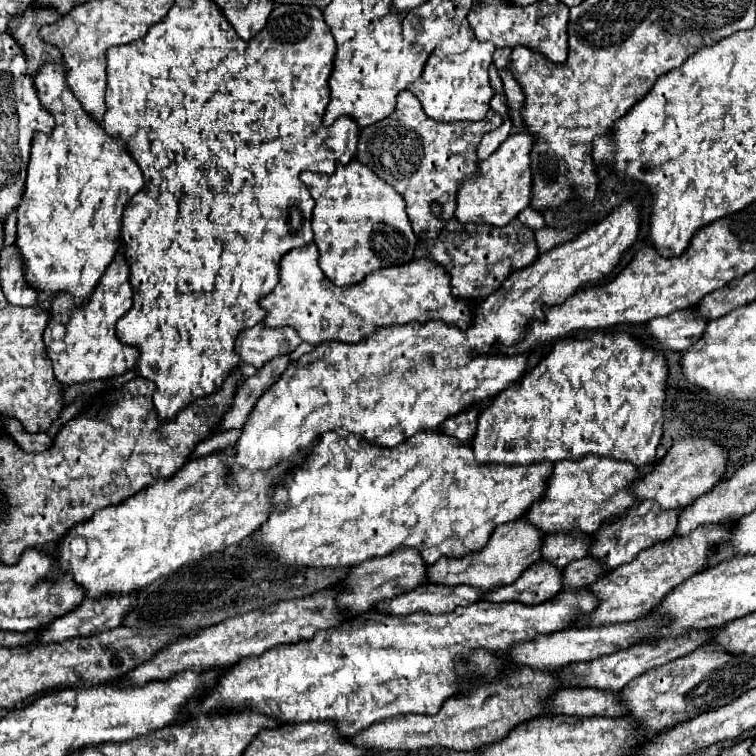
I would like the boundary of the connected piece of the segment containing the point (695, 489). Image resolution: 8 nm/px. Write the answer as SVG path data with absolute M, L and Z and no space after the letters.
M684 438L674 442L670 452L642 480L632 484L632 490L642 500L656 500L662 508L684 508L698 496L704 496L720 482L726 472L728 452L708 438Z

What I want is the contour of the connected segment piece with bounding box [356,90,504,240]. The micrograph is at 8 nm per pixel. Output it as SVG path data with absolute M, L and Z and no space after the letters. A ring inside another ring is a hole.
M404 90L398 94L396 110L388 118L362 128L356 160L396 188L406 202L406 214L412 222L414 234L428 240L438 236L446 220L452 218L456 210L456 190L462 178L476 172L476 148L482 136L498 128L502 122L502 116L494 110L490 110L482 122L436 122L424 114L418 98ZM434 202L440 204L440 214L432 212Z

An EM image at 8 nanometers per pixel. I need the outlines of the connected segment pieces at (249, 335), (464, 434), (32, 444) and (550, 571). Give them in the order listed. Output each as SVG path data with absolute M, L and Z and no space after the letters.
M256 324L238 336L236 352L246 364L262 368L272 358L294 352L300 342L302 340L294 328L268 328L264 324Z
M476 406L476 408L470 408L470 410L460 412L458 416L452 416L452 418L450 418L450 424L448 424L448 420L444 422L442 432L470 444L472 438L474 438L474 432L476 432L476 422L478 422L480 410L482 410L482 408Z
M2 418L4 426L8 428L8 432L12 434L12 438L16 440L16 444L24 450L24 452L44 452L52 446L52 438L48 434L28 434L22 424L14 418Z
M536 562L514 584L498 586L486 594L486 600L494 602L520 602L542 604L562 590L562 570L548 562Z

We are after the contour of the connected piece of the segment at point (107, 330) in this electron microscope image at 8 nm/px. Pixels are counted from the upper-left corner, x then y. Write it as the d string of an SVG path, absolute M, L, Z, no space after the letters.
M122 248L116 258L104 272L96 290L90 296L86 306L74 308L74 300L66 294L58 294L52 304L52 318L44 330L46 354L54 364L54 374L60 384L84 384L90 380L104 380L112 376L120 376L134 368L138 350L122 344L116 338L114 326L118 318L122 318L132 306L132 286L128 282L128 264L122 256Z

